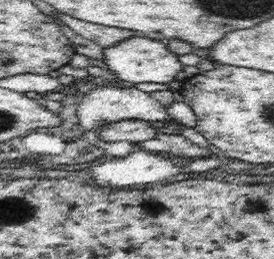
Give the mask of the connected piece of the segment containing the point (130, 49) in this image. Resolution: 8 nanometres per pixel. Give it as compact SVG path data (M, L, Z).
M128 38L124 42L118 42L117 45L106 47L103 50L103 61L114 72L114 76L126 82L154 82L154 84L170 83L176 78L176 74L183 69L182 64L178 61L172 51L166 48L166 44L158 42L158 40L150 40L150 38Z

